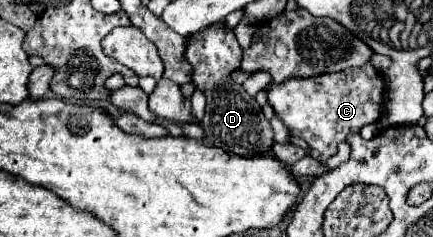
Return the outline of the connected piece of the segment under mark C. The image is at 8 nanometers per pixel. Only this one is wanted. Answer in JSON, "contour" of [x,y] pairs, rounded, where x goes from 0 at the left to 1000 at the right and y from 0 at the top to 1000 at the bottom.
{"contour":[[[843,266],[838,283],[820,283],[820,291],[788,300],[788,308],[732,316],[723,333],[667,333],[667,350],[649,350],[649,359],[630,350],[621,376],[617,426],[626,435],[626,451],[635,460],[644,502],[658,519],[667,561],[704,586],[704,603],[714,612],[714,654],[723,671],[751,688],[760,662],[774,654],[778,612],[788,595],[797,595],[797,578],[806,561],[829,561],[838,527],[875,511],[875,494],[885,477],[885,392],[889,392],[889,342],[885,342],[880,308],[857,266]]]}

